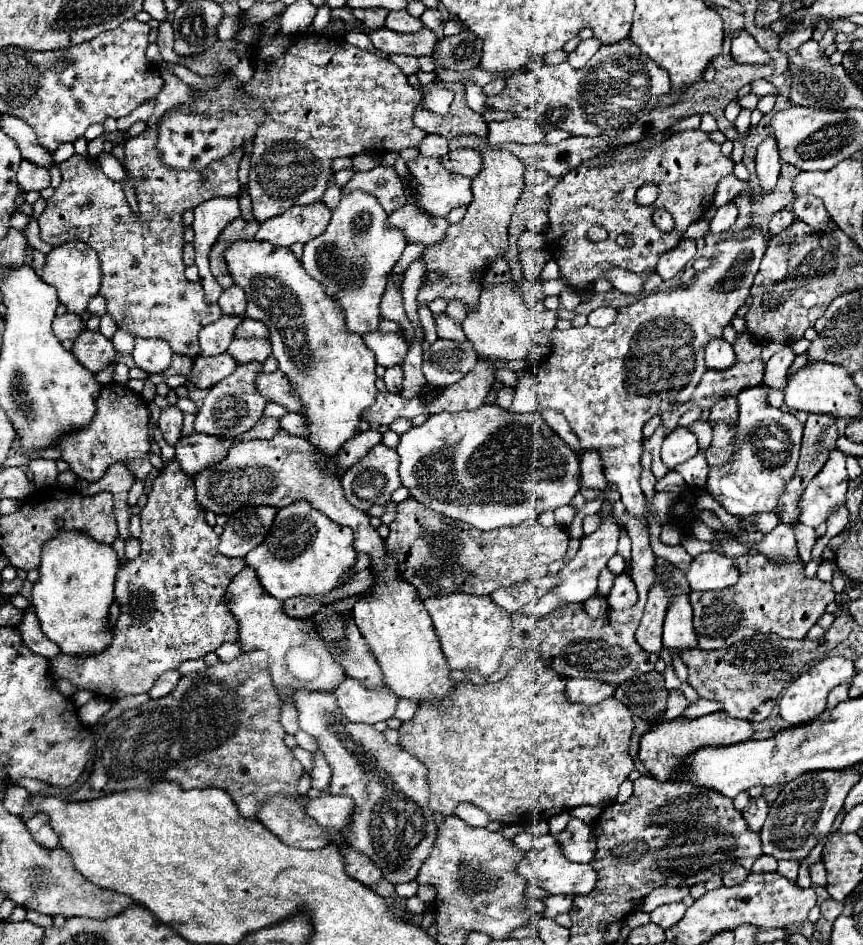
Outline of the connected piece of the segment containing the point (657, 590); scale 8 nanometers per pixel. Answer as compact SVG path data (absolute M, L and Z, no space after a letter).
M657 582L653 586L653 590L649 590L649 600L647 600L641 624L635 632L639 646L647 652L659 654L659 650L663 646L661 644L661 626L663 626L667 606L669 606L669 594L665 594L665 588L661 586L661 582Z

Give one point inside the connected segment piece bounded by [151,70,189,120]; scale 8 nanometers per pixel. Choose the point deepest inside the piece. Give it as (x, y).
(174, 91)

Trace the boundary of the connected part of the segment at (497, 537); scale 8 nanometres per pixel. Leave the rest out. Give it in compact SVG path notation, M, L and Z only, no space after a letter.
M415 498L397 504L397 518L389 524L389 530L385 540L389 552L393 552L401 576L417 588L421 600L451 592L487 596L497 588L541 578L551 562L563 558L569 542L565 528L543 528L537 518L519 526L485 532L437 514Z

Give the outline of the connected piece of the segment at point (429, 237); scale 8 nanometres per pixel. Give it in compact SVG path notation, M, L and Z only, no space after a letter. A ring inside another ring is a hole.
M405 204L401 210L389 214L387 224L403 230L407 242L419 242L431 246L435 242L441 242L441 238L445 238L449 220L429 216L417 204Z

